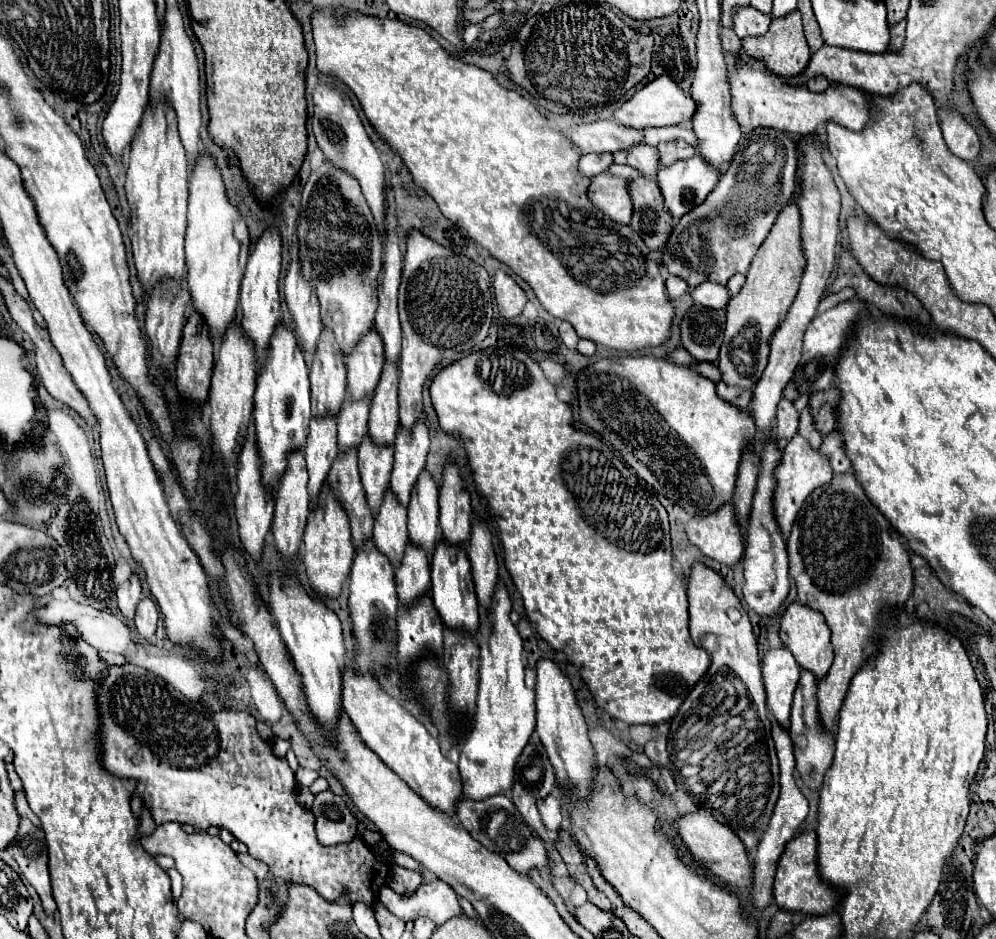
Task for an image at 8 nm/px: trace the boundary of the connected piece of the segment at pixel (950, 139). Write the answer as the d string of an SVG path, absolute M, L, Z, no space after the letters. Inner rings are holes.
M955 108L947 112L939 112L939 126L947 148L957 158L973 162L979 156L979 138Z

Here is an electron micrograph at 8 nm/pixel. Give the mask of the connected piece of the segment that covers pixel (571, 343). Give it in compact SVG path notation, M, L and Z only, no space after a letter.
M561 322L561 326L559 326L559 336L561 336L561 340L563 340L563 344L565 344L567 348L571 348L571 350L577 348L579 336L577 336L575 328L573 328L569 322Z

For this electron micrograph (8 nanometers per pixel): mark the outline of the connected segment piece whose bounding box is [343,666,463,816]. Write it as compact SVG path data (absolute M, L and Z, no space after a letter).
M345 666L343 670L343 708L365 746L373 750L387 768L399 774L399 778L431 808L443 810L447 816L455 816L455 804L463 798L463 784L459 784L457 764L441 754L437 738L429 734L421 720L411 716L399 700L383 692L381 684L377 684L373 676L355 674L351 672L351 666Z

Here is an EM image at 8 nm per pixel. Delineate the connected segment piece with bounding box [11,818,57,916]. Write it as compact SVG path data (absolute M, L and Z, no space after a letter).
M21 818L19 832L11 844L11 854L19 864L27 882L37 890L43 910L47 916L53 916L57 904L51 896L51 878L49 878L49 858L47 858L47 842L45 834L35 828L27 818Z

